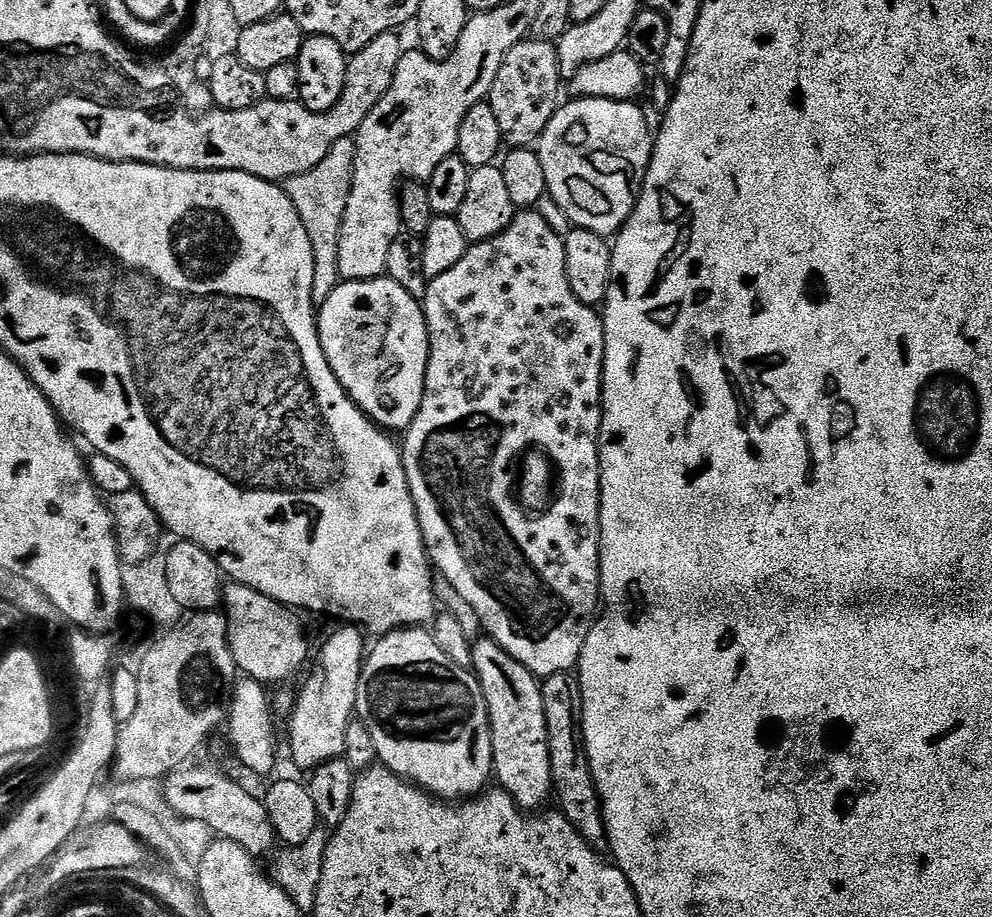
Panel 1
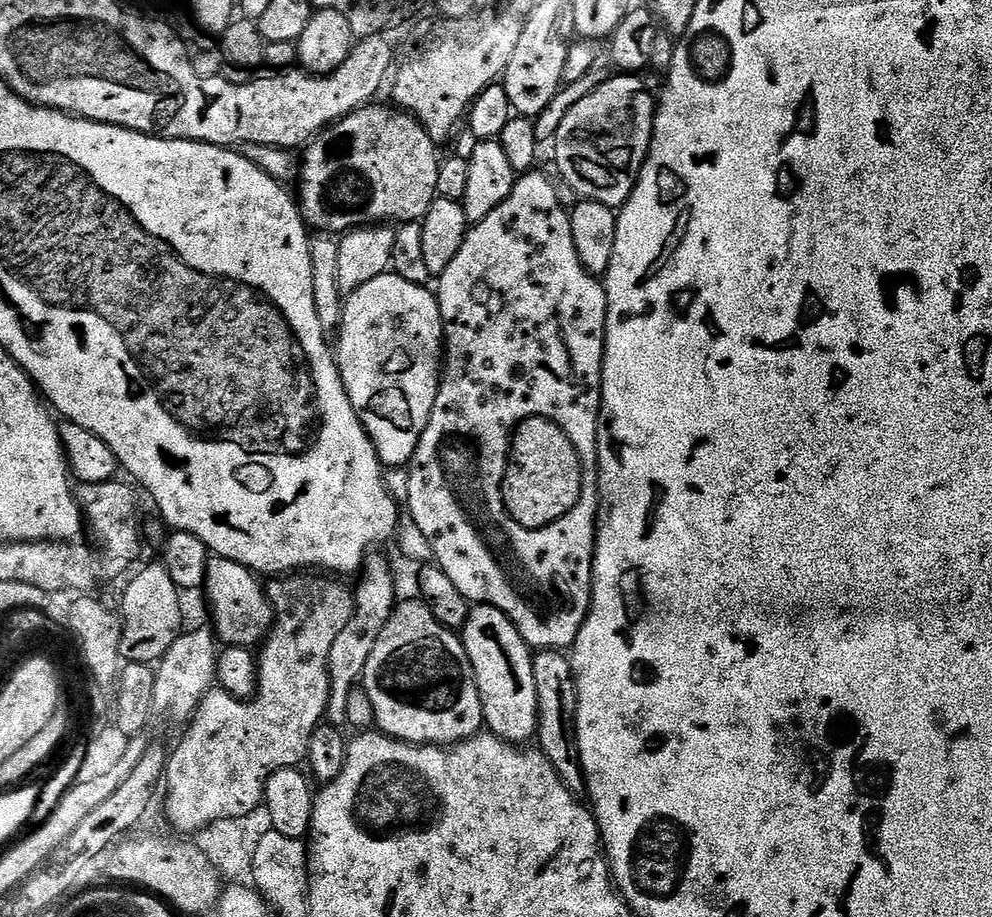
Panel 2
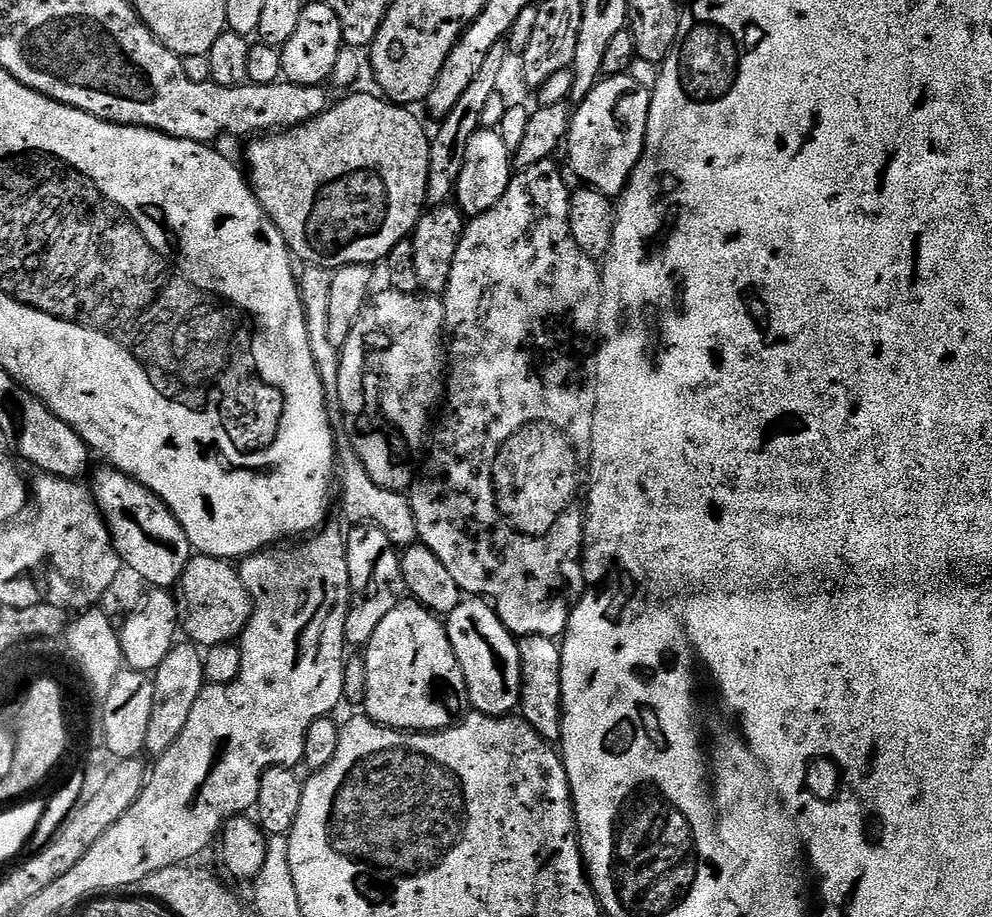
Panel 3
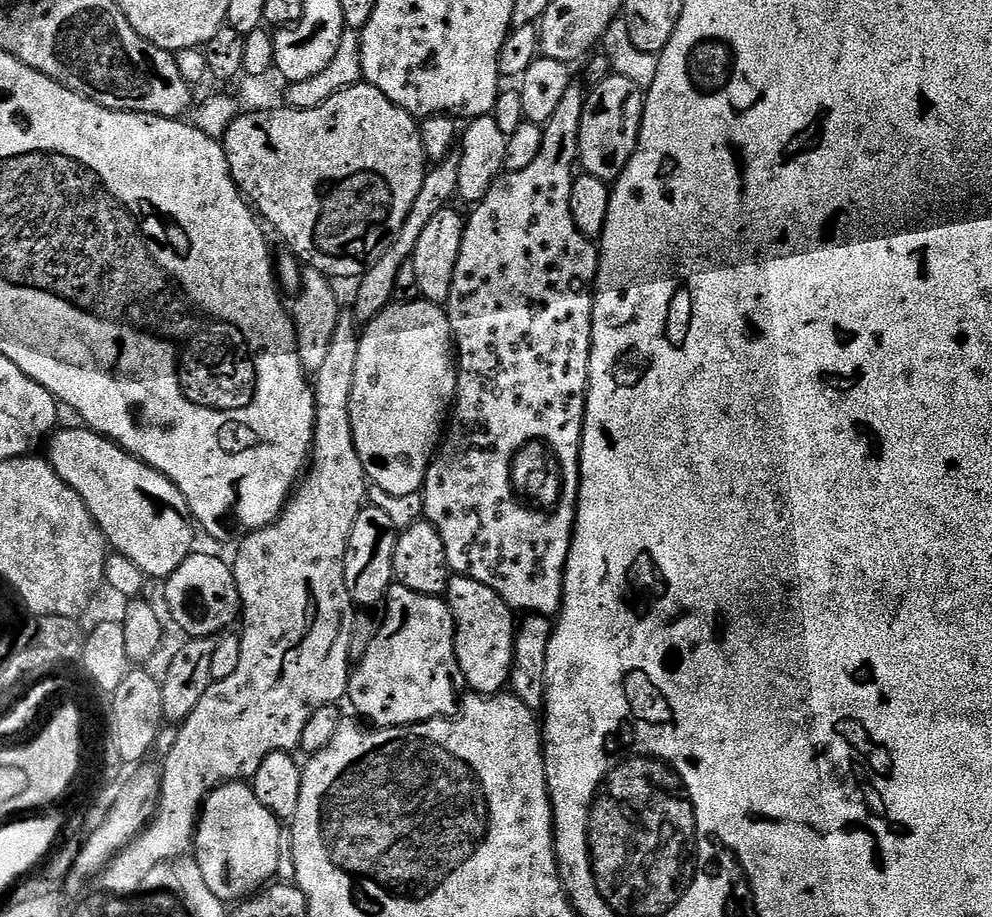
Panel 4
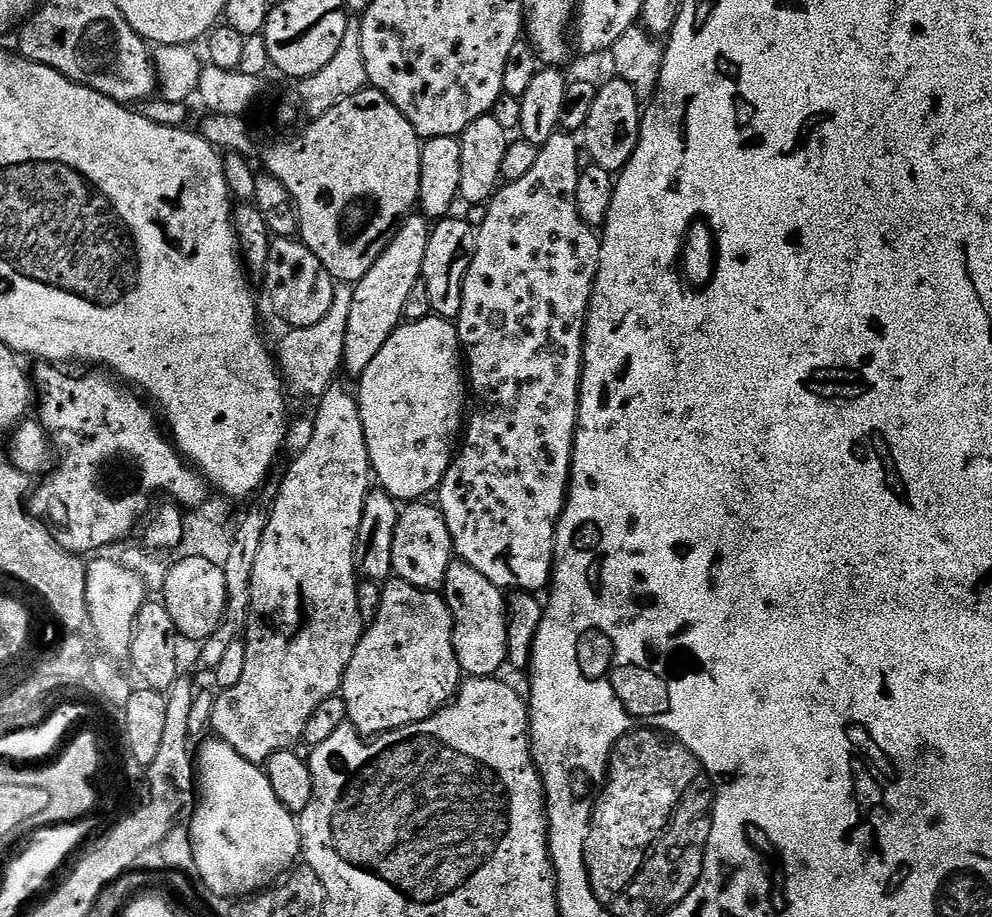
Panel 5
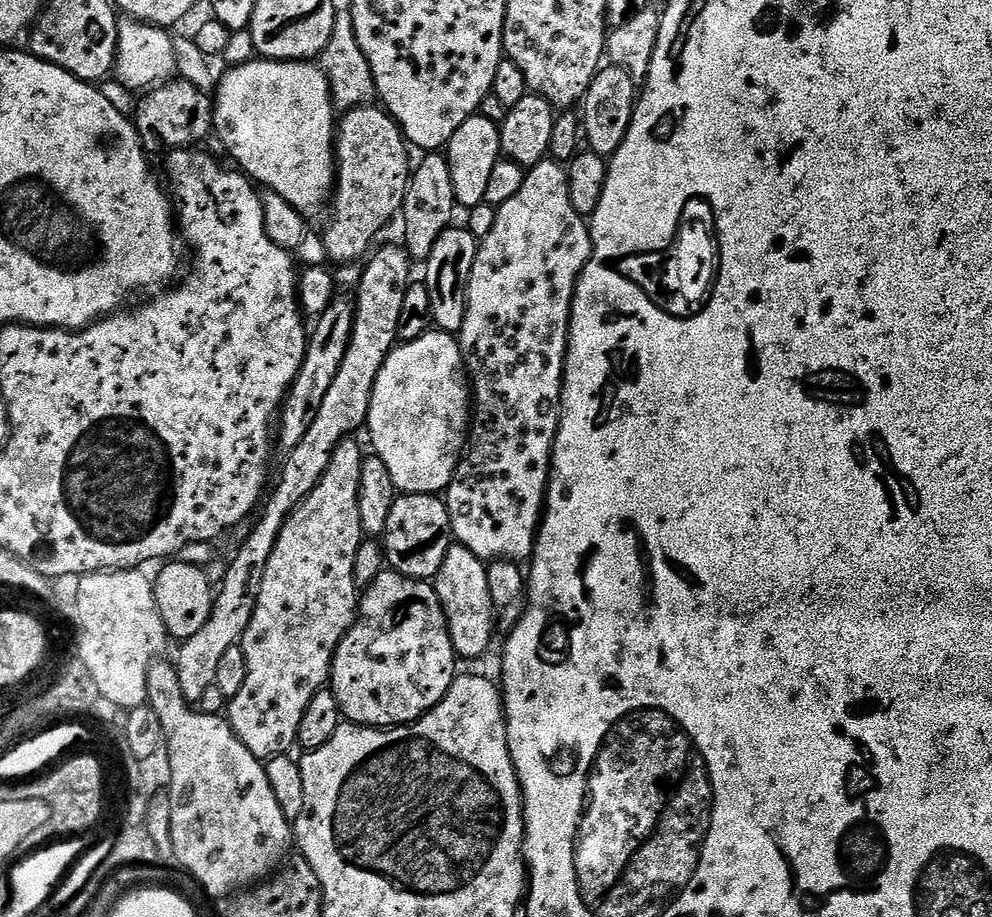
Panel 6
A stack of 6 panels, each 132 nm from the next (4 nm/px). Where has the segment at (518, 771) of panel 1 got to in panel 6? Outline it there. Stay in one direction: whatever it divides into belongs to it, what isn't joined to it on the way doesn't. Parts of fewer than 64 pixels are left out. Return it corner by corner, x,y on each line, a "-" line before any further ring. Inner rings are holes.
452,542
434,579
438,602
448,623
450,642
457,657
478,658
497,631
496,612
492,605
487,581
488,564
478,559
466,546

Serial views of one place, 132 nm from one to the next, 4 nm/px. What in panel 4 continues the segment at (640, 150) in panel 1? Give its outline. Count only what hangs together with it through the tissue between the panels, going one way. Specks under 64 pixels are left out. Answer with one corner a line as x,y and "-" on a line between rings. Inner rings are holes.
613,74
595,85
593,92
587,93
584,109
582,110
582,126
580,127
580,154
579,163
584,164
583,171
590,176
596,176
605,182
615,182
624,173
624,167
636,152
636,143
640,141
640,123
644,117
643,87
639,88
628,76

